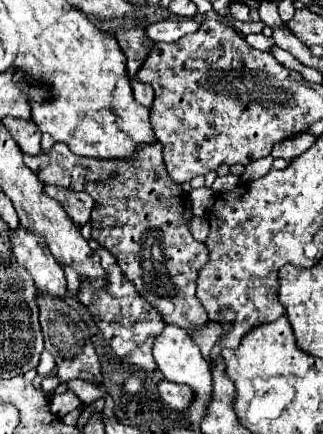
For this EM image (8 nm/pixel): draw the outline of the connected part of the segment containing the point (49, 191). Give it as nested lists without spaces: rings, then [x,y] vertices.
[[[45,186],[45,194],[59,200],[77,226],[83,226],[89,220],[91,210],[95,206],[93,198],[85,192],[73,192],[73,190],[59,188],[59,186]]]

